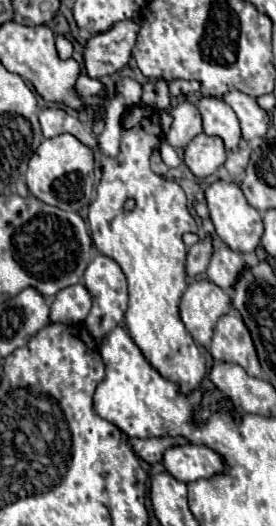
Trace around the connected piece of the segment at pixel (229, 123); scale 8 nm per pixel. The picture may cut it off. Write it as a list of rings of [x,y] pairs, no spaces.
[[[202,97],[198,101],[198,109],[204,119],[204,133],[206,135],[218,135],[224,141],[226,151],[236,153],[242,141],[242,131],[238,127],[238,117],[222,99],[214,97]]]

